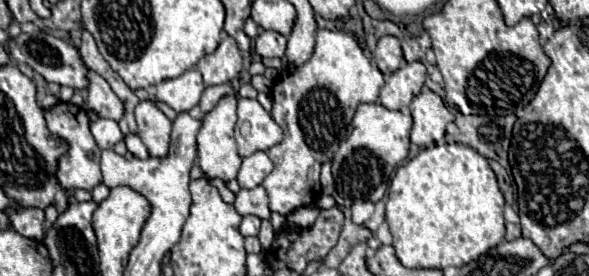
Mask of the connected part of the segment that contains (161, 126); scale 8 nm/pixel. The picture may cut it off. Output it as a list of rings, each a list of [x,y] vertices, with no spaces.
[[[140,100],[138,106],[134,108],[134,116],[138,122],[138,136],[150,150],[150,156],[158,156],[158,158],[166,156],[172,122],[152,100]]]

